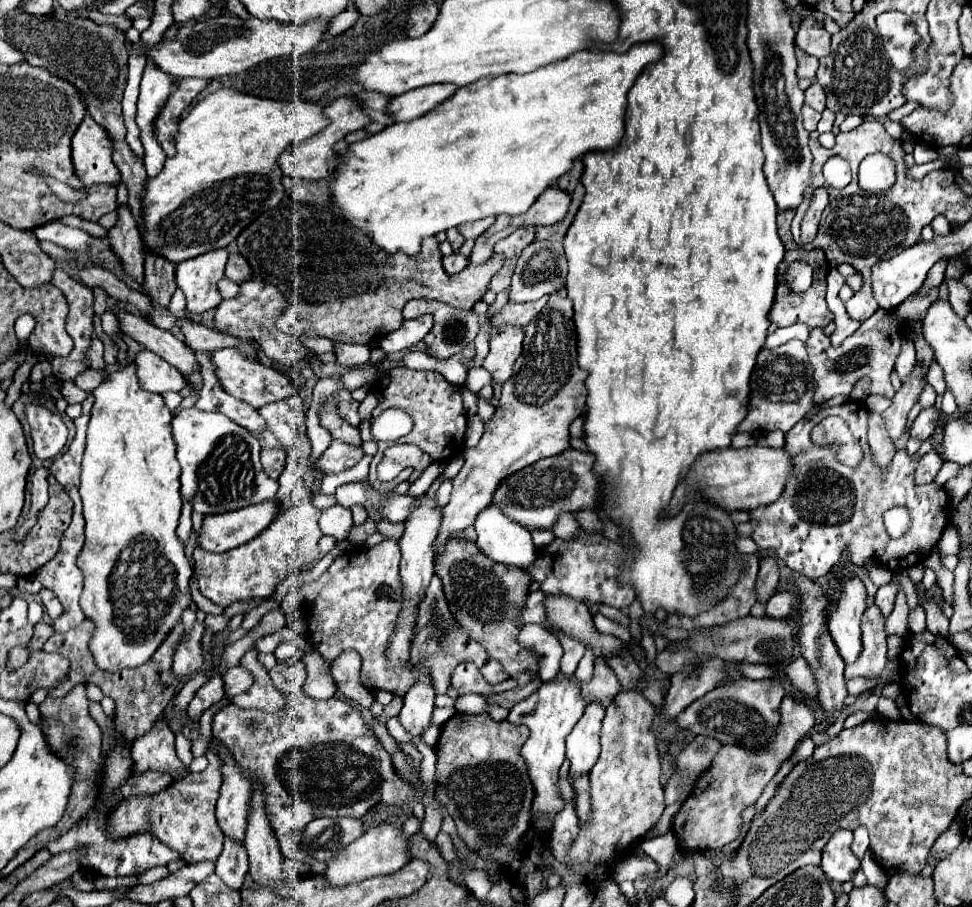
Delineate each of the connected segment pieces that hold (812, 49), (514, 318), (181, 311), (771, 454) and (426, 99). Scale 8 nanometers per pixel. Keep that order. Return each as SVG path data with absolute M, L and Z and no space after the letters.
M805 17L801 21L801 27L795 37L797 47L801 47L805 53L813 57L825 57L829 55L829 43L831 35L813 17Z
M541 297L537 301L529 301L529 303L507 303L491 321L493 321L493 335L499 331L501 325L511 323L511 325L521 325L525 327L535 315L541 313L541 309L545 307L547 297Z
M177 289L172 296L169 310L177 319L181 319L181 317L185 317L185 304L184 293L180 289Z
M743 447L743 449L717 449L711 453L701 455L693 469L689 471L689 477L677 487L671 505L667 513L675 515L681 511L685 501L689 499L689 487L697 487L703 497L707 497L711 503L723 507L725 511L753 511L763 505L775 503L787 483L787 477L793 471L793 455L785 447Z
M435 83L435 85L417 87L413 91L393 97L387 113L395 117L395 121L413 121L429 113L431 109L435 109L439 103L449 99L455 91L457 91L457 85L453 83Z

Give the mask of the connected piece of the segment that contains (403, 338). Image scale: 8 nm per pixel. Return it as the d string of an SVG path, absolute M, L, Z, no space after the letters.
M423 315L419 319L411 319L411 321L403 321L401 329L385 335L379 339L379 347L385 353L395 353L395 351L403 351L411 345L415 345L417 341L421 341L429 331L431 331L433 319L431 315Z

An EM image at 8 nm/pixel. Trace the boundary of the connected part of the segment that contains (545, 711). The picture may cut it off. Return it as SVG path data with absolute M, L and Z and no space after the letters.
M557 677L553 681L543 682L535 693L519 701L507 717L509 721L519 721L527 725L531 731L529 739L521 749L521 755L527 761L529 777L535 787L533 813L543 811L555 817L557 809L561 809L563 805L563 799L559 799L557 795L557 779L559 779L559 767L565 759L565 737L581 719L583 711L585 711L585 701L579 693L579 681L575 677Z

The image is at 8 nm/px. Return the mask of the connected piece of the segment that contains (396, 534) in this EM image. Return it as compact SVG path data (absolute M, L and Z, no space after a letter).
M369 513L371 519L377 521L377 531L381 531L387 539L399 539L403 533L403 523L401 525L389 525L387 521L381 521L381 517L377 517L377 513Z

